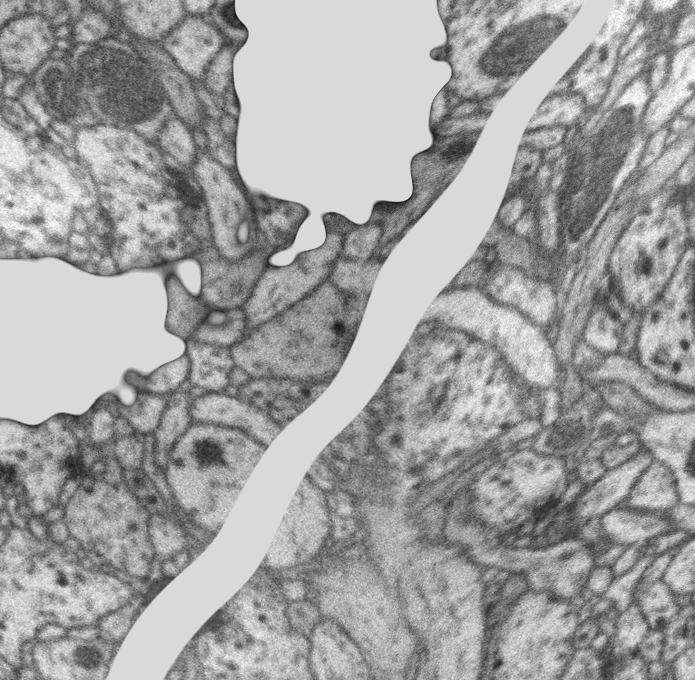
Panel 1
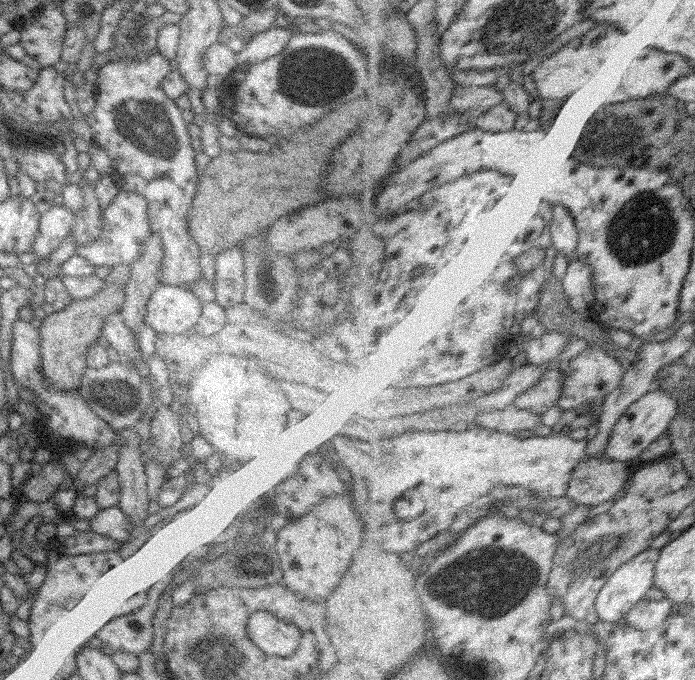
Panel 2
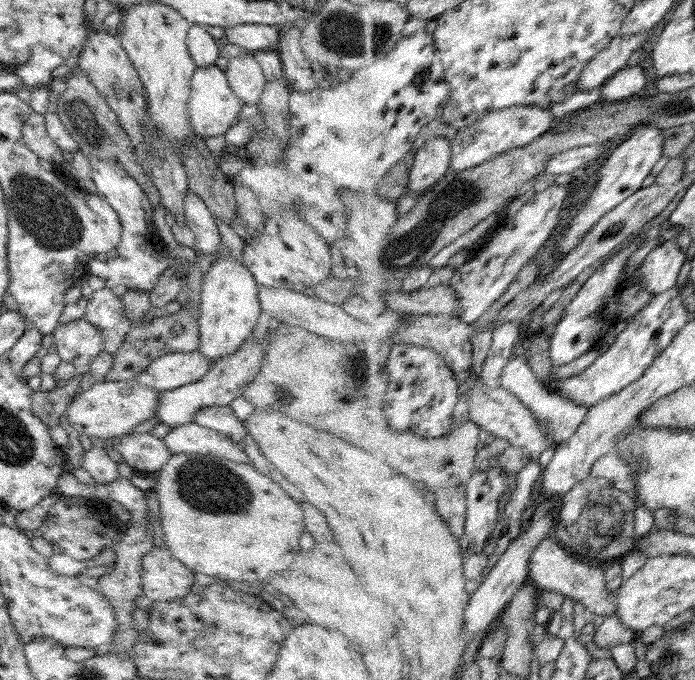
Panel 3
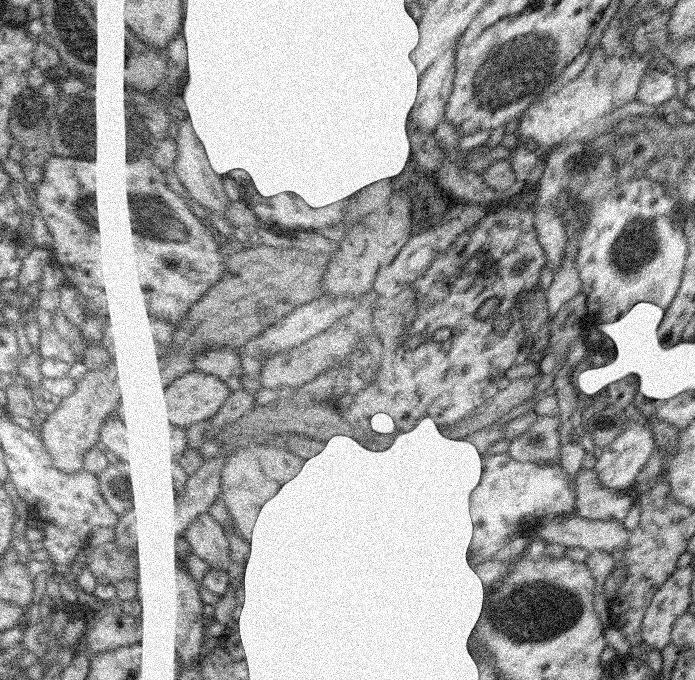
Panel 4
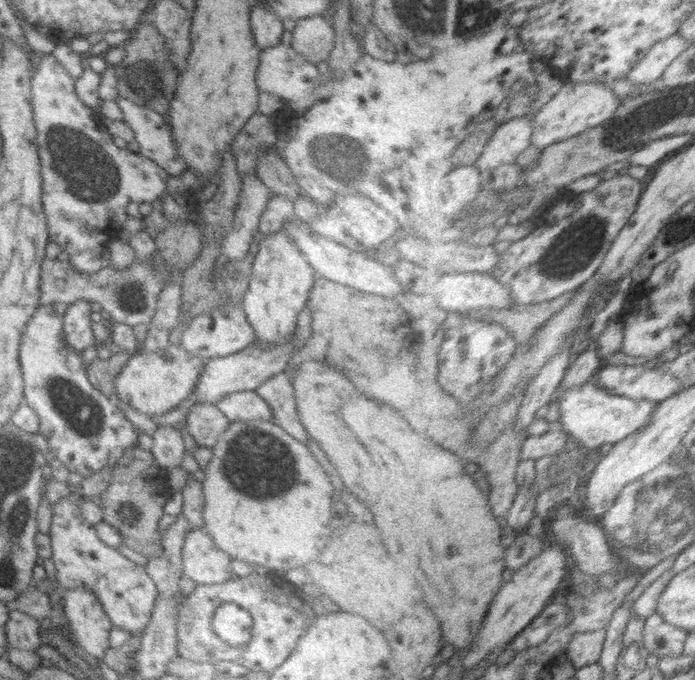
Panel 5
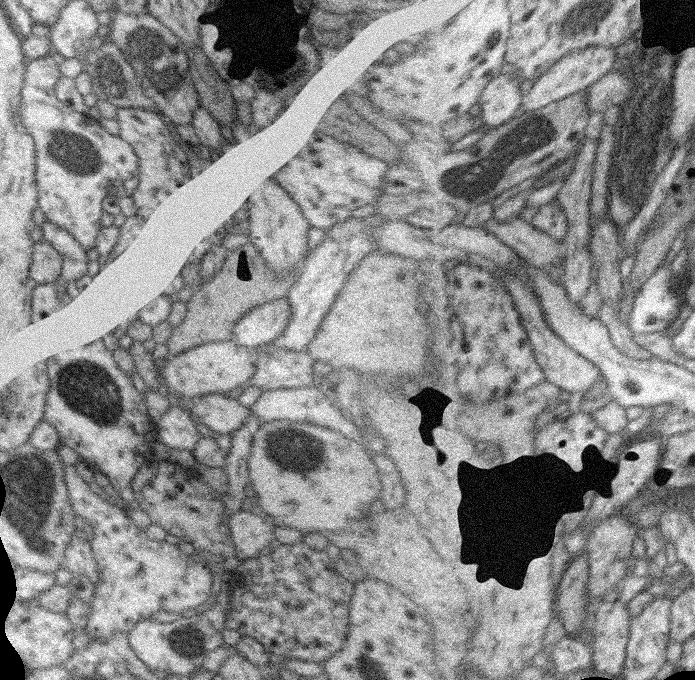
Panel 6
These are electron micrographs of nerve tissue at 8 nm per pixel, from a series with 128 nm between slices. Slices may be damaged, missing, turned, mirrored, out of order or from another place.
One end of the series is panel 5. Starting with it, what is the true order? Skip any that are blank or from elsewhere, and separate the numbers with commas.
5, 3, 6, 1, 4, 2

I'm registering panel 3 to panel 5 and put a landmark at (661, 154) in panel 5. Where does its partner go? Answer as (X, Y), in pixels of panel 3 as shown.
(594, 160)

